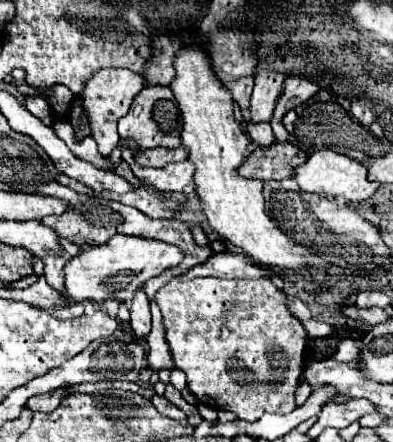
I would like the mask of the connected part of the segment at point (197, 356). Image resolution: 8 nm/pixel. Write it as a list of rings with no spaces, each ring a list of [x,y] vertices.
[[[171,279],[159,289],[155,301],[163,313],[175,367],[185,371],[187,387],[201,403],[231,411],[249,423],[259,421],[263,413],[291,413],[297,407],[293,395],[305,369],[303,351],[307,345],[307,331],[301,321],[289,313],[285,299],[285,293],[279,291],[271,279]]]

